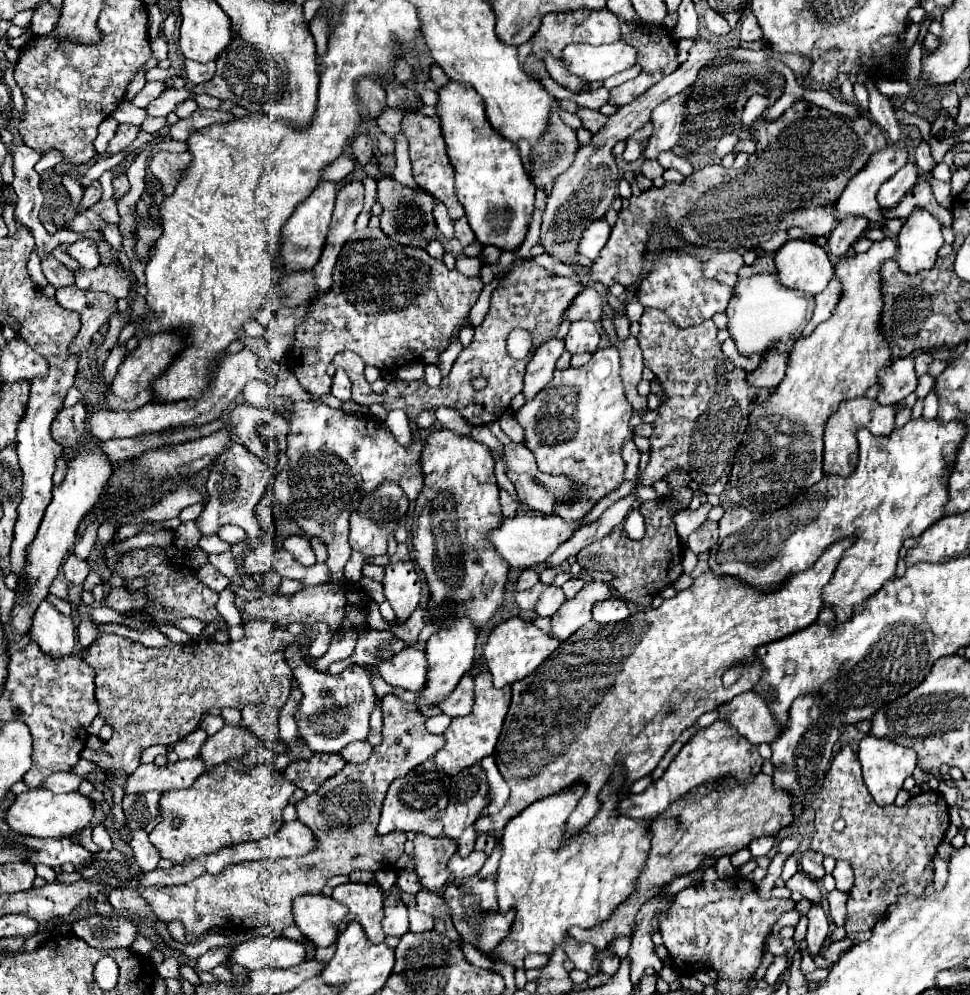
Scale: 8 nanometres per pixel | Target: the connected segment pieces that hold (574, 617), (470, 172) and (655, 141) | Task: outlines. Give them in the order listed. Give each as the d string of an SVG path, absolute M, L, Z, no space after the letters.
M590 582L586 584L572 600L566 600L560 610L552 616L552 630L550 636L556 640L568 640L576 630L580 630L584 624L592 620L592 606L596 602L602 602L610 598L612 590L610 586L602 582Z
M450 82L438 92L442 136L456 172L456 194L466 210L468 224L480 244L492 244L500 250L514 252L522 246L528 234L534 210L534 186L522 168L518 146L504 142L504 138L490 128L484 104L480 102L480 96L470 90L470 86Z
M690 88L684 94L678 94L676 98L670 98L668 102L662 102L652 110L652 124L654 134L650 136L642 160L656 160L660 152L672 150L676 142L680 140L680 122L686 112L686 98L690 94Z

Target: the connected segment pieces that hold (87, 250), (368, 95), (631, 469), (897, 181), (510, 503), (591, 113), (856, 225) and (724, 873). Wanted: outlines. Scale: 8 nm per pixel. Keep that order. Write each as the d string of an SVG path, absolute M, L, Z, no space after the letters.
M80 238L66 250L82 268L94 268L100 264L100 256L96 250L96 242L90 238Z
M364 78L360 84L358 84L358 96L362 100L362 104L366 106L368 110L368 116L376 122L378 116L388 108L386 106L386 92L384 92L384 86L380 82L374 82L370 78Z
M628 440L624 444L622 458L626 460L626 480L636 478L636 474L638 474L638 462L640 462L640 450L634 446L632 440Z
M906 164L892 178L888 178L880 186L878 196L876 196L880 208L895 207L902 199L902 196L916 184L916 174L918 174L918 168L914 164Z
M504 488L500 490L500 506L504 517L512 518L518 514L518 504L512 500L512 496Z
M578 106L576 116L582 120L582 126L588 128L590 132L600 130L600 126L606 122L606 116L602 116L598 110L588 110L588 108L582 108L582 106Z
M844 218L844 222L838 222L828 236L830 258L846 258L850 246L864 234L866 228L868 222L864 222L864 218Z
M723 856L718 858L717 865L715 865L715 869L717 869L717 873L720 878L730 878L735 876L736 869L732 866L731 860L729 856Z

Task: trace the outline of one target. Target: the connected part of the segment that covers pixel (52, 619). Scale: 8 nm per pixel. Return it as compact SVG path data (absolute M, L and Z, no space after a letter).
M44 600L34 612L34 626L30 628L30 638L36 640L42 652L54 660L70 656L78 642L74 618L60 614L50 602Z

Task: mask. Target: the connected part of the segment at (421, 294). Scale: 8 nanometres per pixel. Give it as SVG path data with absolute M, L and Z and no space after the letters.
M380 228L356 230L336 260L332 288L308 306L306 318L296 330L294 346L288 352L290 370L308 394L322 396L330 392L330 376L326 374L326 368L340 352L356 352L364 364L376 366L384 372L384 368L394 370L406 362L414 362L426 348L446 350L452 334L476 304L482 288L484 284L478 276L468 278L458 270L448 270L444 262L430 258L426 250L400 246Z

